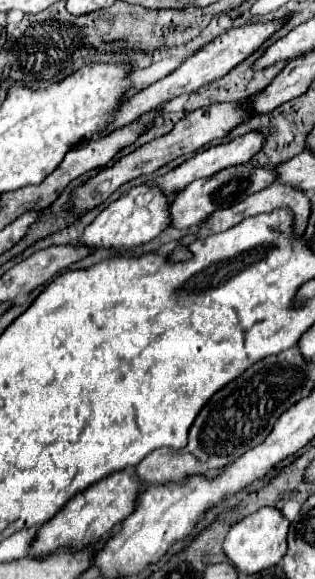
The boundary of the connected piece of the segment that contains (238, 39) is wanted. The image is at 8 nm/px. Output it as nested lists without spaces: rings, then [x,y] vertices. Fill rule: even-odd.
[[[278,18],[278,20],[270,20],[270,22],[246,22],[244,26],[240,28],[232,28],[224,34],[220,34],[216,40],[212,40],[210,44],[206,44],[202,50],[198,50],[194,56],[190,56],[180,68],[176,68],[172,74],[168,74],[166,78],[154,82],[152,86],[136,92],[132,98],[126,98],[122,102],[122,106],[118,108],[116,112],[116,118],[112,122],[112,126],[108,130],[104,130],[100,136],[106,136],[110,130],[114,128],[122,128],[122,126],[128,126],[130,122],[138,120],[142,114],[150,112],[150,110],[156,110],[160,108],[162,104],[166,104],[168,100],[176,98],[176,96],[182,96],[182,94],[194,94],[198,92],[200,86],[212,82],[212,80],[218,80],[222,76],[226,76],[234,66],[238,66],[242,60],[246,60],[248,56],[252,56],[272,34],[276,34],[282,24],[286,22],[288,18]]]

